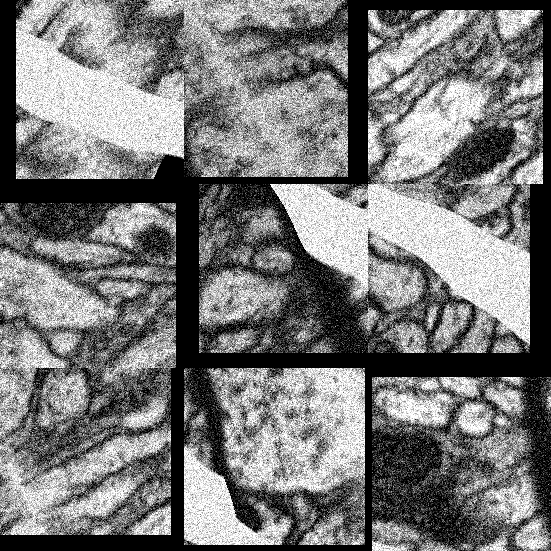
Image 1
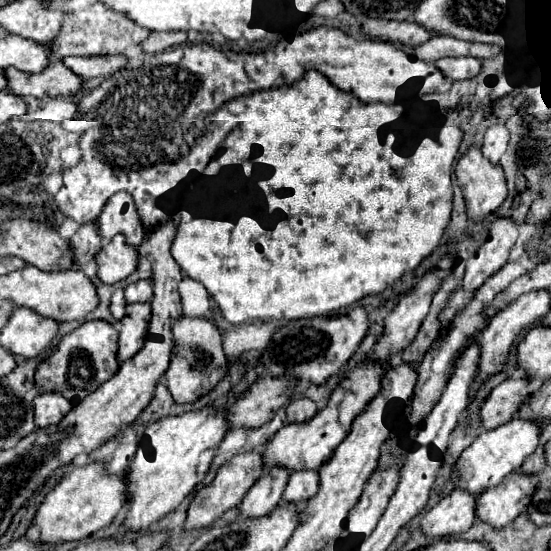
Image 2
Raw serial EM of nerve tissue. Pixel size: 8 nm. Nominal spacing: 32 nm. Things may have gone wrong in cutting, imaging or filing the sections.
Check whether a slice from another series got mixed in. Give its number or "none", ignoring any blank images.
none

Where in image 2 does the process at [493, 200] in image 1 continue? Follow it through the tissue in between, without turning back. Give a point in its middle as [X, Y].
[115, 262]

